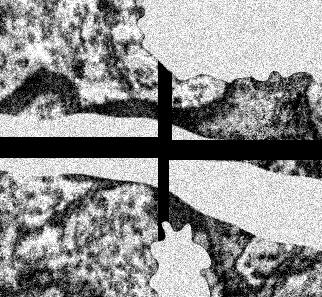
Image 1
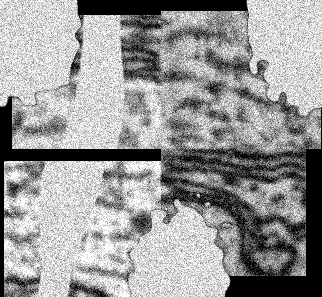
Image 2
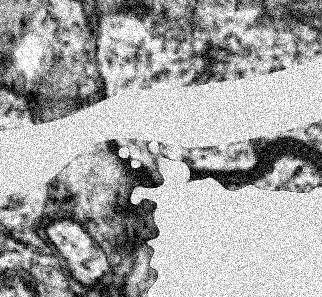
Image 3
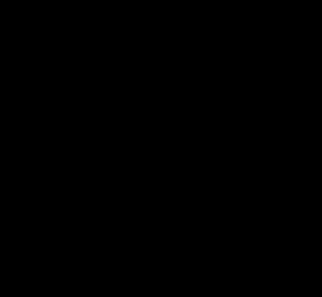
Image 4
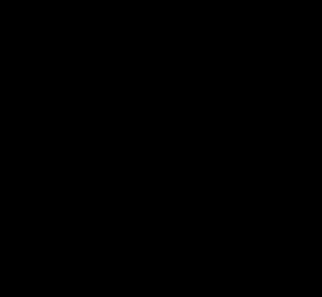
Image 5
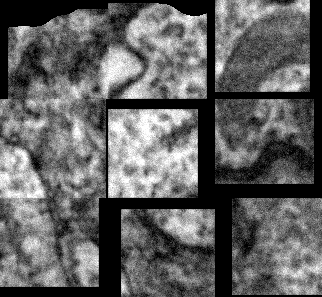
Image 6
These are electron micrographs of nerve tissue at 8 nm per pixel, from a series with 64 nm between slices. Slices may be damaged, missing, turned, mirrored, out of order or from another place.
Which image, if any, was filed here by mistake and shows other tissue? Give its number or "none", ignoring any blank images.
2

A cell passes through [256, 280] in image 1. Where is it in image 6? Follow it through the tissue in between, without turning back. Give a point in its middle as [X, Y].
[89, 266]

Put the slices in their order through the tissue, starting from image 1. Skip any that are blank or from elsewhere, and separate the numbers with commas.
1, 3, 6

